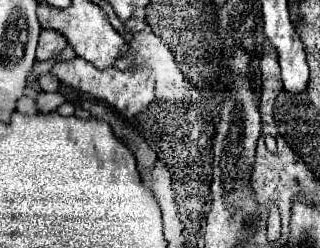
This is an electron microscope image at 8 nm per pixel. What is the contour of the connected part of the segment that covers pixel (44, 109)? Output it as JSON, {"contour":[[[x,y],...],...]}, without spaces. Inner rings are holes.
{"contour":[[[41,91],[37,95],[37,105],[39,105],[41,113],[51,113],[63,103],[65,103],[65,97],[61,93],[45,93],[45,91]]]}

